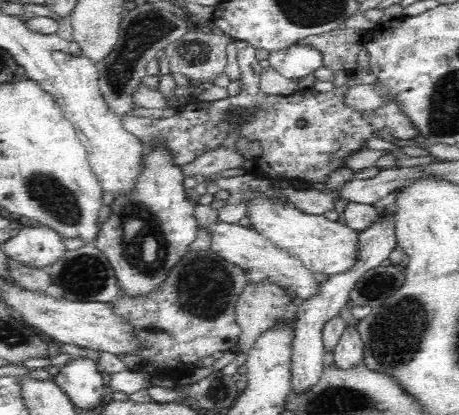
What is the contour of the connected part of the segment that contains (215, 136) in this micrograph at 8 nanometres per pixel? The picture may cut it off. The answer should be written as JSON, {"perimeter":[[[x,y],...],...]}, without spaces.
{"perimeter":[[[237,39],[234,42],[238,52],[236,59],[241,68],[239,95],[217,101],[194,99],[183,104],[173,116],[166,118],[123,116],[122,125],[125,130],[140,138],[144,146],[153,146],[157,138],[163,138],[175,162],[183,167],[208,148],[219,146],[238,128],[239,138],[247,138],[250,143],[259,142],[263,148],[263,156],[255,164],[254,172],[276,181],[300,179],[311,185],[327,182],[331,171],[343,168],[345,159],[352,152],[367,147],[367,140],[377,136],[373,132],[387,132],[401,140],[413,140],[421,136],[413,119],[405,113],[404,106],[393,93],[385,95],[385,102],[368,111],[359,110],[345,102],[349,89],[358,85],[375,87],[378,84],[378,79],[369,67],[356,67],[349,72],[347,82],[341,88],[330,92],[309,89],[291,96],[269,96],[260,90],[263,68],[255,56],[256,48],[249,42]]]}

